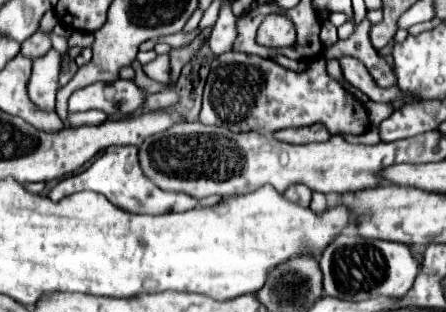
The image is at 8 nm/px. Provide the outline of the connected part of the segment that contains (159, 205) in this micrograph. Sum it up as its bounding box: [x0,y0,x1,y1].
[48,147,198,213]

